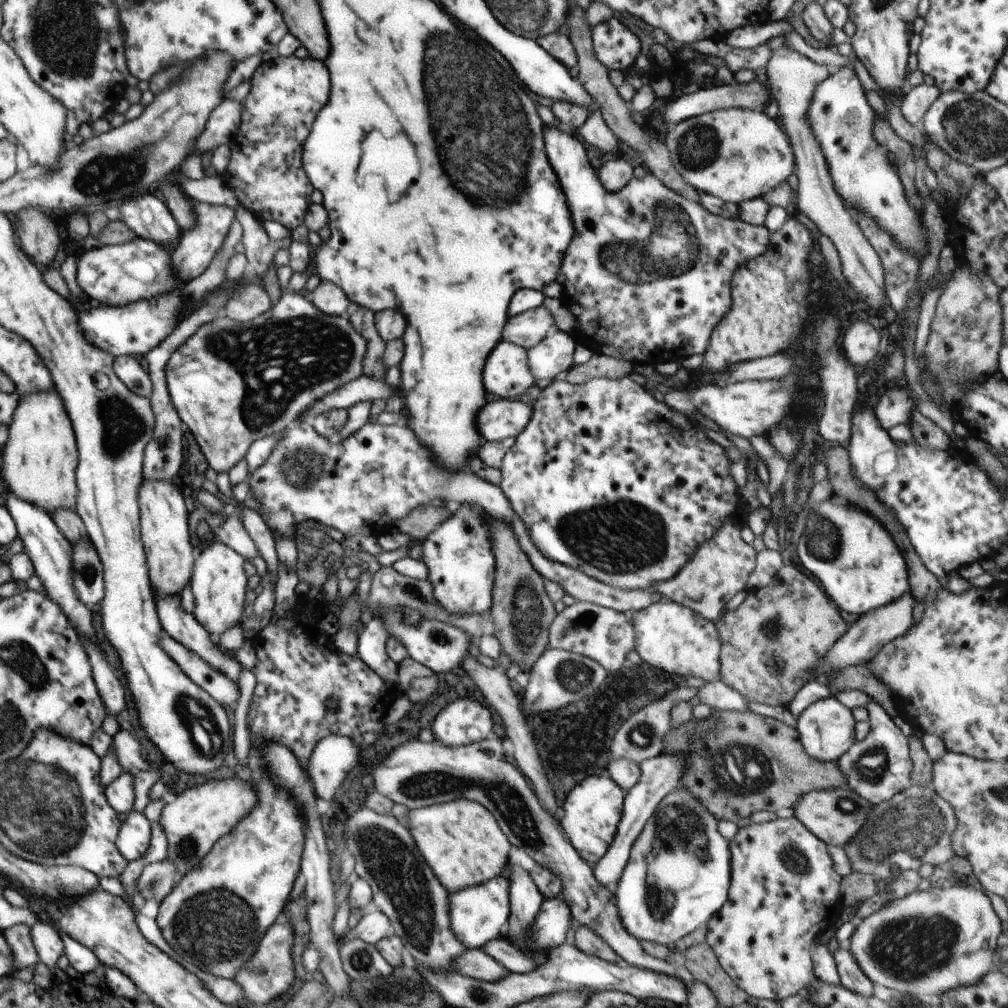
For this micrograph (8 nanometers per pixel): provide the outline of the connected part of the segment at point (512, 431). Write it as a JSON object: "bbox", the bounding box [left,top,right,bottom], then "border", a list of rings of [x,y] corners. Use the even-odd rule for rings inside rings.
{"bbox":[476,399,532,441],"border":[[[520,399],[487,402],[476,418],[480,438],[482,441],[516,438],[528,426],[532,413],[532,404]]]}

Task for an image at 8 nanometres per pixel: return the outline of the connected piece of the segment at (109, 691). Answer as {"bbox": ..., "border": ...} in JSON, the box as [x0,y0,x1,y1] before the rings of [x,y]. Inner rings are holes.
{"bbox":[79,634,126,719],"border":[[[82,634],[79,636],[83,640],[84,648],[87,649],[96,685],[108,707],[108,715],[117,719],[120,714],[124,714],[124,708],[126,708],[126,690],[124,690],[120,678],[116,676],[116,672],[112,670],[112,666],[106,662],[100,648],[96,644],[92,644],[92,640],[88,640],[86,636],[82,637]]]}

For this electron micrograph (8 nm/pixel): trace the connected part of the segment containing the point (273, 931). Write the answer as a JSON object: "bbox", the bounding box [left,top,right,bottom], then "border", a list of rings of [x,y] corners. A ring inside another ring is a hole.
{"bbox":[234,920,294,1004],"border":[[[290,920],[283,924],[278,922],[264,935],[256,956],[252,956],[252,964],[234,976],[234,982],[242,988],[242,992],[252,1004],[268,1004],[270,1000],[284,994],[294,982],[294,961],[292,960],[292,940],[294,932]]]}

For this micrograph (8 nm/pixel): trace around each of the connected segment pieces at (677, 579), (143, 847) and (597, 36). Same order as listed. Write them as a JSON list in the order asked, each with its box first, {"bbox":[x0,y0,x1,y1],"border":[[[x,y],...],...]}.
[{"bbox":[652,516,757,622],"border":[[[732,516],[724,520],[716,536],[702,544],[692,560],[670,580],[659,582],[652,587],[662,597],[673,600],[703,616],[706,620],[716,622],[726,612],[726,604],[747,587],[748,579],[756,568],[757,551],[748,545],[740,535],[740,528]]]},{"bbox":[118,810,151,862],"border":[[[132,810],[120,827],[118,847],[128,862],[146,854],[151,839],[151,822],[141,812]]]},{"bbox":[591,17,642,70],"border":[[[615,17],[591,30],[593,49],[607,70],[628,70],[642,50],[640,39]]]}]

